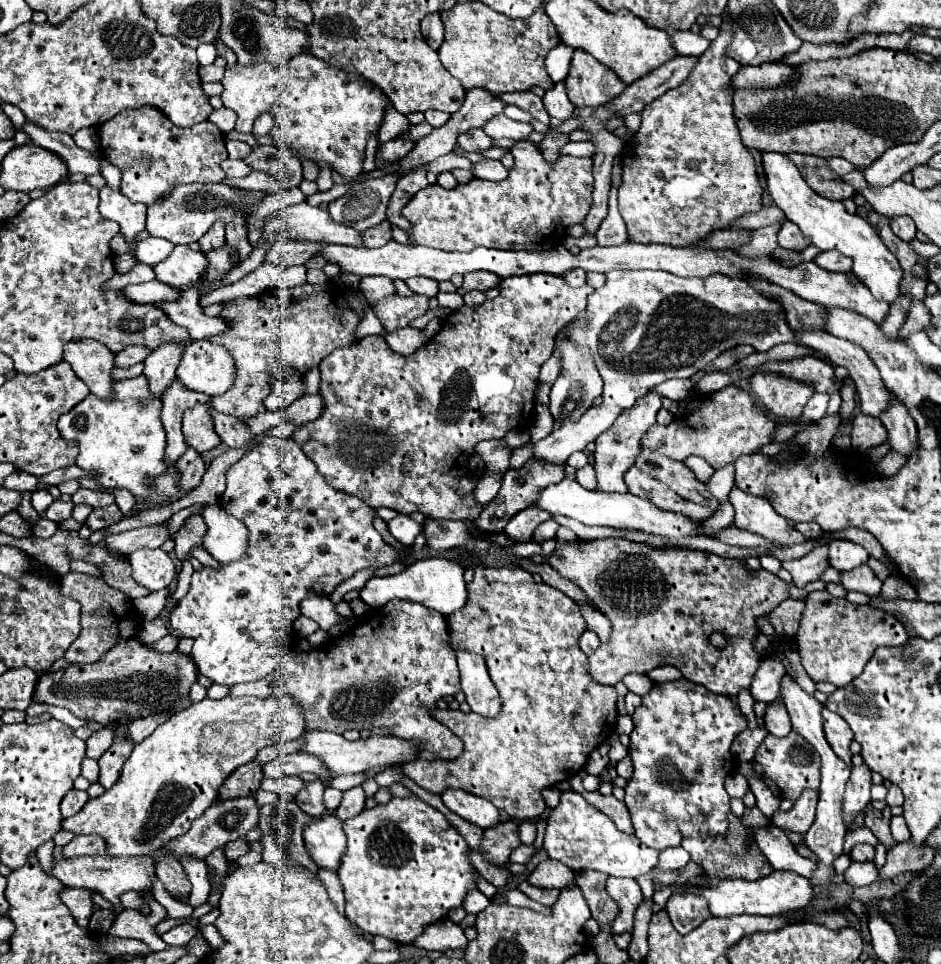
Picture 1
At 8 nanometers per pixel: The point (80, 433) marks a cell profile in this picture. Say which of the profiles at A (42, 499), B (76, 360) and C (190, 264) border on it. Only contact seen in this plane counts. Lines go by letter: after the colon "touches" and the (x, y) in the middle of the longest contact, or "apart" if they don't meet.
A: apart
B: touches (101, 396)
C: apart

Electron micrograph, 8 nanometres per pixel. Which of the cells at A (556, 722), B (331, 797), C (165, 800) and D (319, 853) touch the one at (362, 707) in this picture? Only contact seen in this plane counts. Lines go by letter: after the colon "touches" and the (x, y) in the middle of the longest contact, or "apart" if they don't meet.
A: touches (449, 730)
B: apart
C: touches (299, 705)
D: apart

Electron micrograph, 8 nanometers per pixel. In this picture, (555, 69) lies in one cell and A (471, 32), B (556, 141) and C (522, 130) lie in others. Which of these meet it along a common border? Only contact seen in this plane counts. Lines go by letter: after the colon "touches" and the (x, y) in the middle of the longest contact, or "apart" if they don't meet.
A: touches (544, 62)
B: apart
C: apart

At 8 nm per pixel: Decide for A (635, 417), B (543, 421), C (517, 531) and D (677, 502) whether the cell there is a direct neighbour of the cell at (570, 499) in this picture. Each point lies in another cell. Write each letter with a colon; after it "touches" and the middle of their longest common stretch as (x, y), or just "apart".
A: touches (611, 492)
B: apart
C: touches (544, 509)
D: touches (662, 508)

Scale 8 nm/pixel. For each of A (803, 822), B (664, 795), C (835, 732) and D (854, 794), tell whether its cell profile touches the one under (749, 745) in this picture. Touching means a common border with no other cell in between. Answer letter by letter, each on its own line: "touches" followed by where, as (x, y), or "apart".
A: apart
B: touches (733, 742)
C: apart
D: apart

